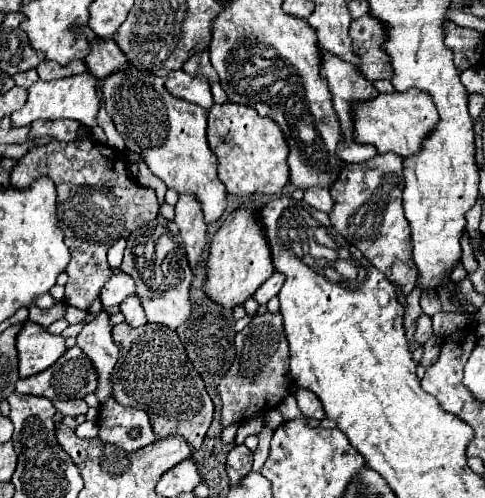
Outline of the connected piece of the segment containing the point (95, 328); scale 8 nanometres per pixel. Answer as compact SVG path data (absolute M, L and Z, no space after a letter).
M100 312L96 320L82 328L82 332L76 336L76 344L92 360L98 374L98 390L94 392L96 398L100 402L108 400L112 396L110 374L118 360L118 346L112 340L110 316L106 312Z

